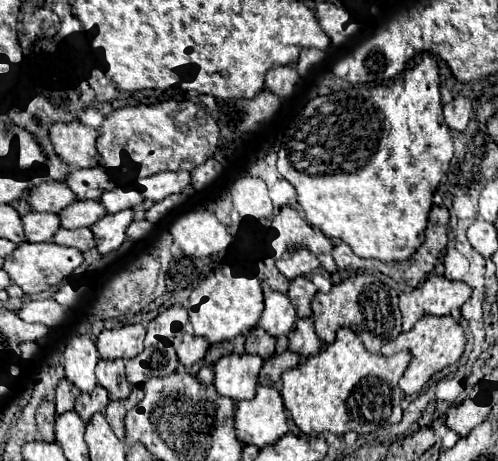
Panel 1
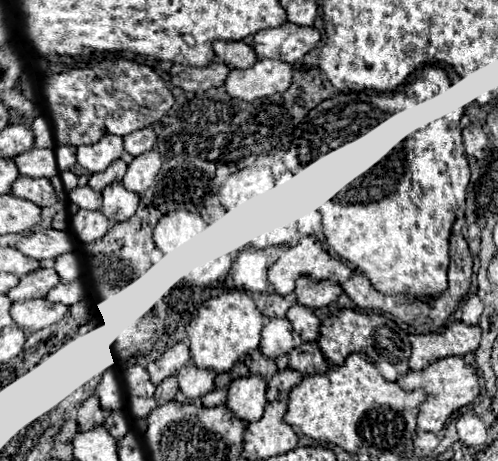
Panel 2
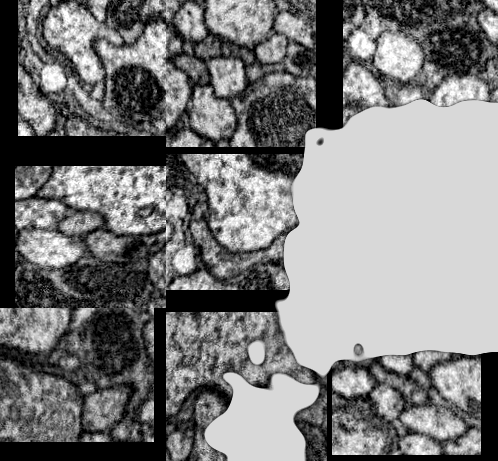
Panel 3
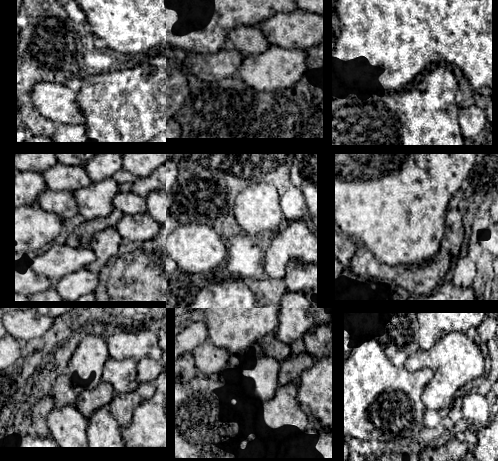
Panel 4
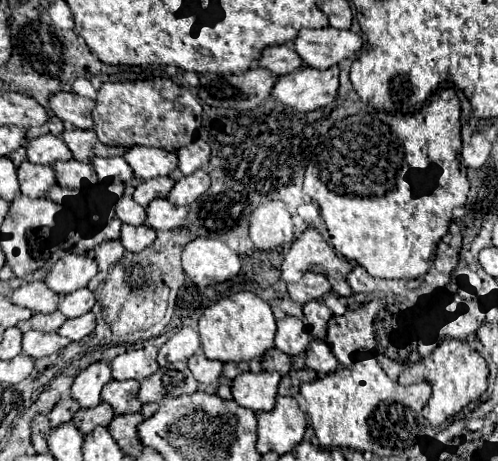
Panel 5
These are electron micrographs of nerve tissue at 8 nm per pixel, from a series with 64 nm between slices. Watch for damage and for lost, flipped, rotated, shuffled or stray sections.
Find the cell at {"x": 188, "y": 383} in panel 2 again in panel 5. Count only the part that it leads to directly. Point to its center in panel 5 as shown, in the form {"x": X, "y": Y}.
{"x": 206, "y": 371}

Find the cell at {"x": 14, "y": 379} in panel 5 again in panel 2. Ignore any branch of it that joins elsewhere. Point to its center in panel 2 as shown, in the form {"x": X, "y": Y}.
{"x": 5, "y": 346}

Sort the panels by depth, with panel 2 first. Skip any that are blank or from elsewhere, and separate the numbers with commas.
2, 4, 3, 1, 5

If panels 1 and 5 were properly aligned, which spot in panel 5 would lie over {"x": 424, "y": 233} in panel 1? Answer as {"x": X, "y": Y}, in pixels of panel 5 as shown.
{"x": 436, "y": 254}

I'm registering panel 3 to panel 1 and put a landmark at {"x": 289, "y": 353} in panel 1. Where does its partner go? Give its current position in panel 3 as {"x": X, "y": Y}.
{"x": 180, "y": 59}

